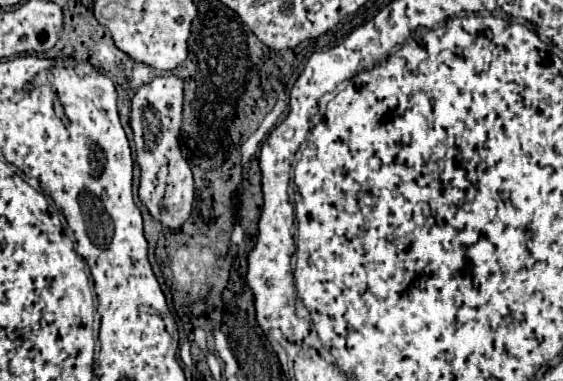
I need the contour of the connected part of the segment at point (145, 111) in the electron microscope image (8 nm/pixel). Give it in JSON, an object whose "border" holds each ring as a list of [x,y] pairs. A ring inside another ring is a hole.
{"border":[[[174,75],[170,77],[156,77],[154,81],[142,85],[134,99],[132,99],[132,113],[130,113],[130,125],[134,131],[134,143],[136,143],[136,161],[140,165],[142,177],[140,177],[140,201],[146,205],[150,215],[164,223],[170,229],[182,227],[182,223],[191,216],[194,201],[194,179],[188,161],[182,157],[178,135],[178,115],[182,113],[182,81]],[[168,169],[166,179],[166,191],[162,199],[154,197],[154,191],[158,187],[160,173]]]}

